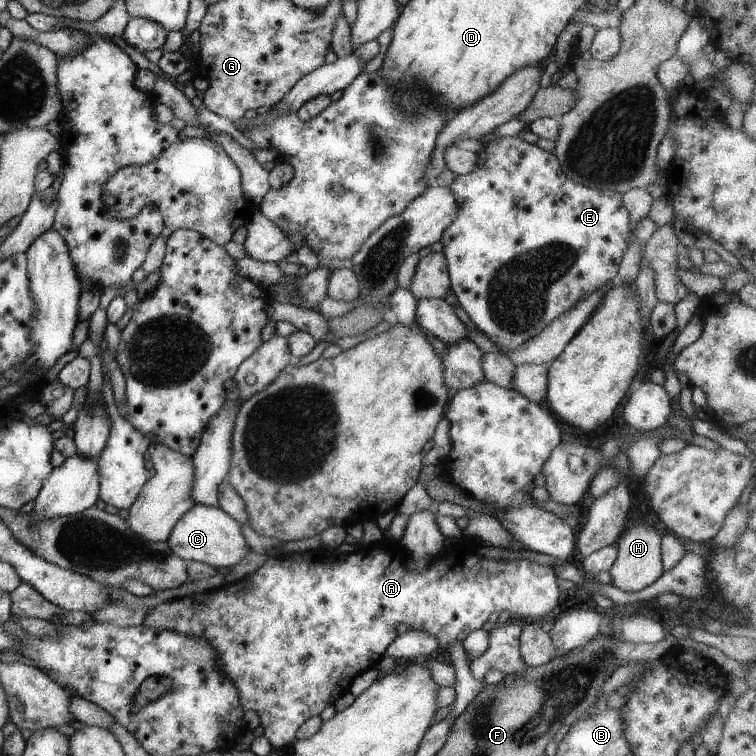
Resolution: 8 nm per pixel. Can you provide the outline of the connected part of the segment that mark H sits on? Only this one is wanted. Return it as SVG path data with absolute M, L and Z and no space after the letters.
M645 524L625 528L614 544L616 557L608 568L610 584L623 592L634 593L655 582L663 571L660 559L661 539L661 533Z

